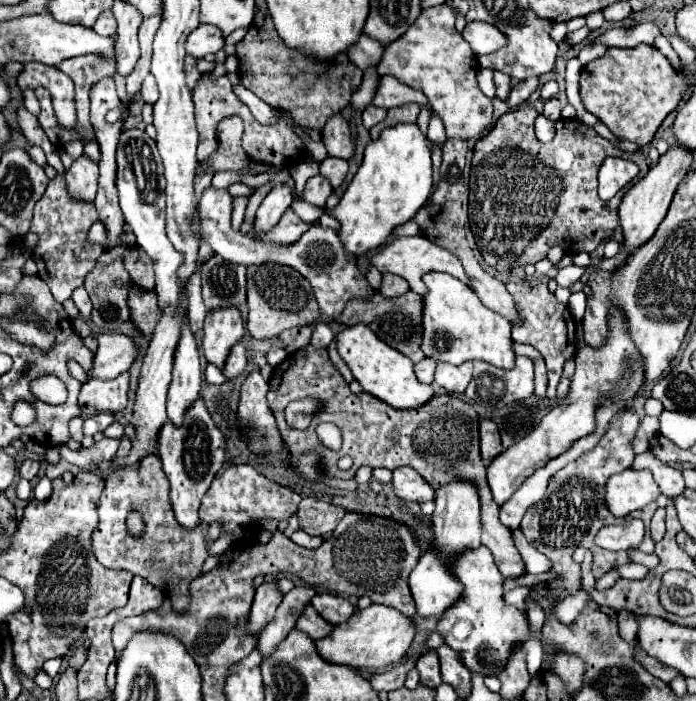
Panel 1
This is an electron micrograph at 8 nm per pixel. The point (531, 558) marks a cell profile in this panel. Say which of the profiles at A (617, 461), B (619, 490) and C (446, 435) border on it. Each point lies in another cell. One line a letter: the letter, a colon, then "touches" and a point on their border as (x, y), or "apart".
A: touches (535, 547)
B: apart
C: touches (518, 551)

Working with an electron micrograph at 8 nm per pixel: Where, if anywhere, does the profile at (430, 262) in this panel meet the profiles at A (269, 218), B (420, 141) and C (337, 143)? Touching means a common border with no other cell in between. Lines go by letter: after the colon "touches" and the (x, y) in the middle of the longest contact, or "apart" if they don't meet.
A: apart
B: touches (380, 247)
C: apart

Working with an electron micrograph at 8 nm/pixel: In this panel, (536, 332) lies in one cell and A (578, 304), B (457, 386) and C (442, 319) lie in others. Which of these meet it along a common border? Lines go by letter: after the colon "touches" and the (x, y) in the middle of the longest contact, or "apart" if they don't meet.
A: touches (571, 313)
B: apart
C: touches (510, 334)

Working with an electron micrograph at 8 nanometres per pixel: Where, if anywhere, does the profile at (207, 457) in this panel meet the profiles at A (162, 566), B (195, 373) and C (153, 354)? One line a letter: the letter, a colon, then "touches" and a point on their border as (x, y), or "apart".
A: touches (169, 498)
B: touches (184, 415)
C: touches (156, 437)

